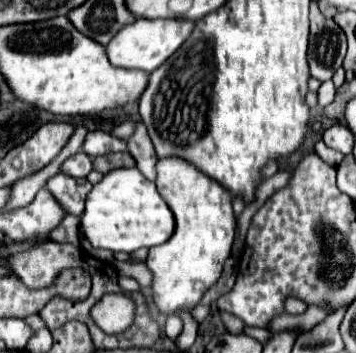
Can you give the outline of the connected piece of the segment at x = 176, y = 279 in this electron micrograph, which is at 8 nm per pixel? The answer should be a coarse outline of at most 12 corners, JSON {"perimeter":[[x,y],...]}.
{"perimeter":[[182,158],[156,162],[176,218],[150,248],[156,306],[192,310],[234,242],[232,194]]}

